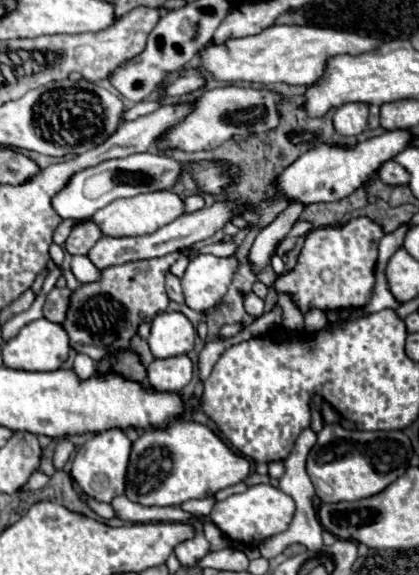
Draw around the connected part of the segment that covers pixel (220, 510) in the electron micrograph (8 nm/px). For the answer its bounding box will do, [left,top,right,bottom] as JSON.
[209,485,295,545]

